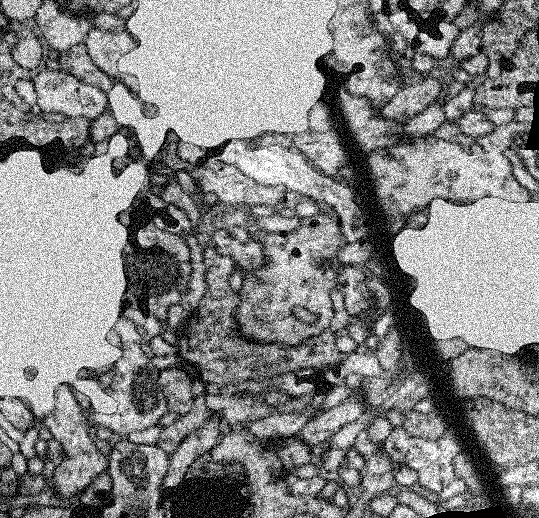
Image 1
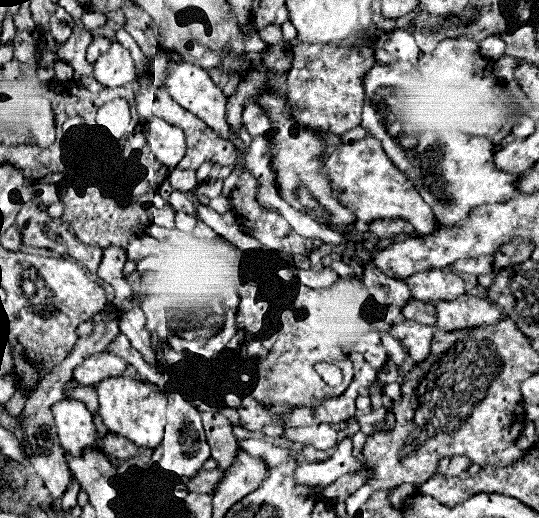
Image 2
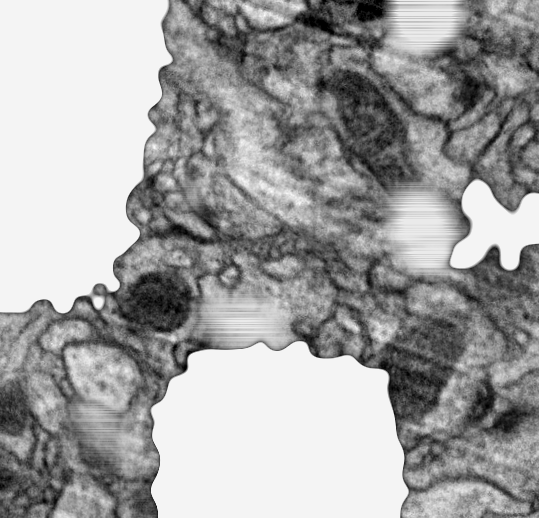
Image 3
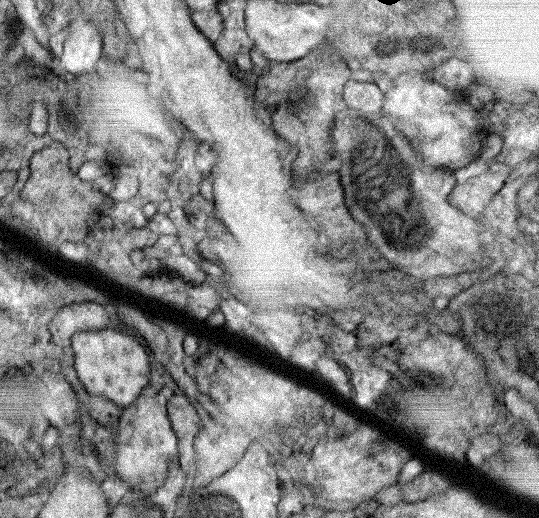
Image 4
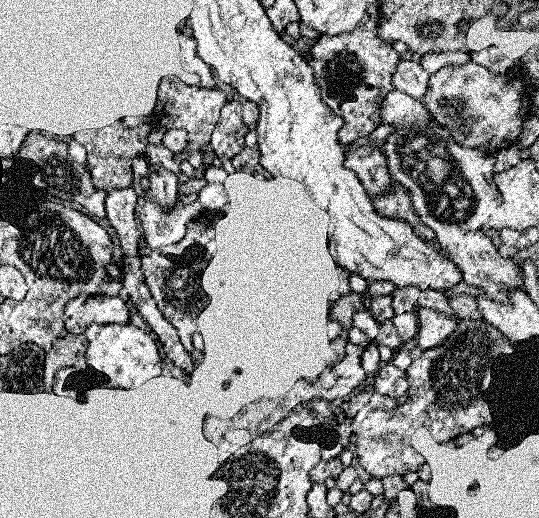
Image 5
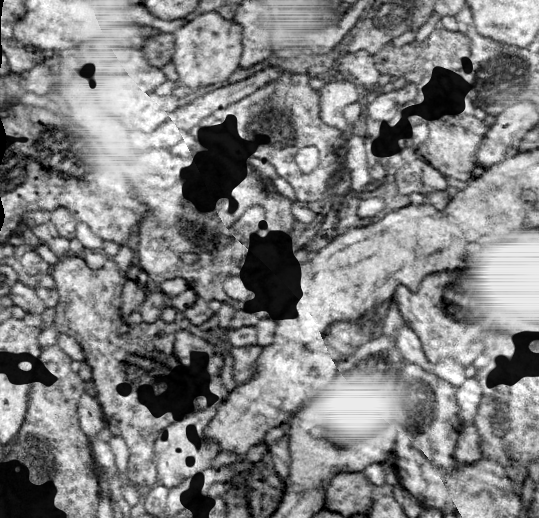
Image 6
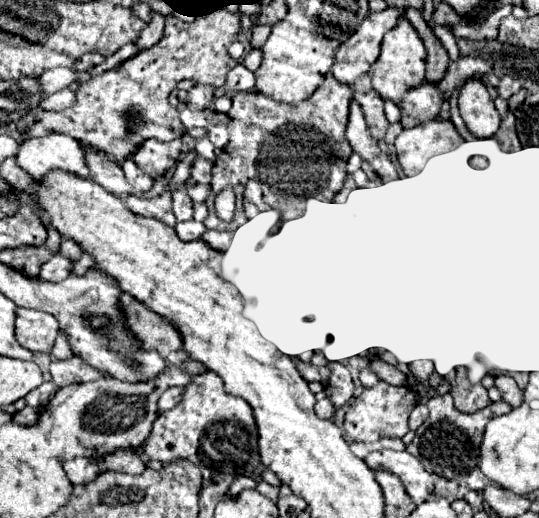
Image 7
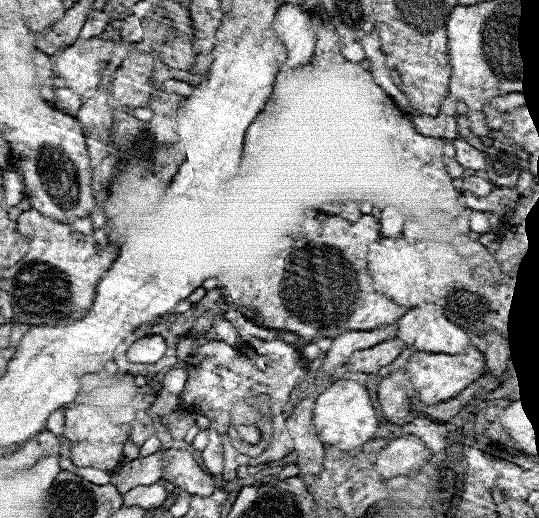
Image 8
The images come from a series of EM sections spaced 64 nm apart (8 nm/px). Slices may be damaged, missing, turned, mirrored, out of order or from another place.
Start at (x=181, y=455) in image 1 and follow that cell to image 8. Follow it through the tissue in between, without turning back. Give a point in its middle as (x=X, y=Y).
(x=321, y=286)

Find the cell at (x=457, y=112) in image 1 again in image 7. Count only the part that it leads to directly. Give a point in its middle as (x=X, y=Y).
(x=0, y=337)

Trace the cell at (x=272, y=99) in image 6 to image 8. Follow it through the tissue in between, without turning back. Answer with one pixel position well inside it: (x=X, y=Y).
(x=218, y=375)

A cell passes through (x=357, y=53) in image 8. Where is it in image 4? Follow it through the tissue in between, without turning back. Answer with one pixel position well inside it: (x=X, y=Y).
(x=480, y=450)

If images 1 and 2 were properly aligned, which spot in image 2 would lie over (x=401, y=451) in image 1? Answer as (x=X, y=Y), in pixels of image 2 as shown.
(x=419, y=511)

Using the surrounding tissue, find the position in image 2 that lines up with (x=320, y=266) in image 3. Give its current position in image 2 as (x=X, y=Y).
(x=361, y=281)

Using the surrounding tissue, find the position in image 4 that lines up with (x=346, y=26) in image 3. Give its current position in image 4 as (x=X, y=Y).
(x=363, y=61)

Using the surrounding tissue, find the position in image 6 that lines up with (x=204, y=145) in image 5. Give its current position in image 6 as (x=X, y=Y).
(x=411, y=152)

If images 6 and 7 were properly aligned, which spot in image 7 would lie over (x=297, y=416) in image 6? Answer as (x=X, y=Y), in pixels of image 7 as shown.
(x=109, y=275)

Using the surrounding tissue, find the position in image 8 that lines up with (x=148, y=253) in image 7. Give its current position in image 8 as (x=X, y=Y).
(x=206, y=152)

